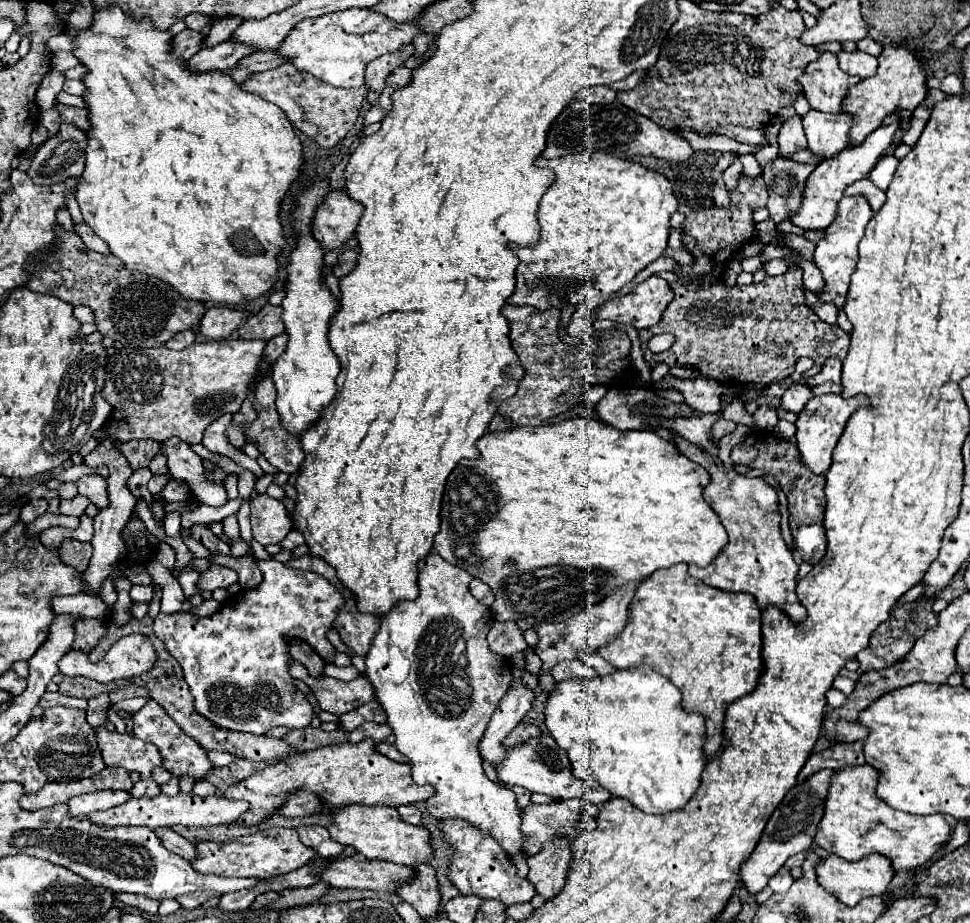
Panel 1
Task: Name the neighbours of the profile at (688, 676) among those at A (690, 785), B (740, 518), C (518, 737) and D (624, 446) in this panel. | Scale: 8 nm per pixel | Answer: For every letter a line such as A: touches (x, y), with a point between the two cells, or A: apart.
A: touches (681, 697)
B: touches (722, 589)
C: apart
D: touches (663, 568)

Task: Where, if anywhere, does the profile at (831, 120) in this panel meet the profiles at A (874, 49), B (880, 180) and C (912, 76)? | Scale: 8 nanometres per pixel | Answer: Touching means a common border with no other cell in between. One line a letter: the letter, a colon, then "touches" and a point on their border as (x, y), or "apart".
A: apart
B: apart
C: touches (850, 126)

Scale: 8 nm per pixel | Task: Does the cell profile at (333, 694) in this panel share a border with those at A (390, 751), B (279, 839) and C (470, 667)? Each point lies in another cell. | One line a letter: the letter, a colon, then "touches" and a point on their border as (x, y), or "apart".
A: apart
B: apart
C: touches (371, 686)

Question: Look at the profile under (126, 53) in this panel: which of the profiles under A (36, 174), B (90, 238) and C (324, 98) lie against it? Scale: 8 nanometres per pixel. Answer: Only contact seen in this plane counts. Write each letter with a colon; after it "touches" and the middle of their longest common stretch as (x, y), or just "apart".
A: touches (84, 155)
B: touches (98, 236)
C: touches (271, 102)

